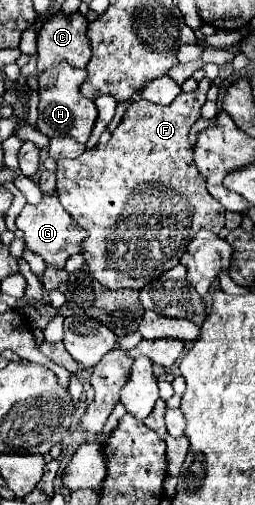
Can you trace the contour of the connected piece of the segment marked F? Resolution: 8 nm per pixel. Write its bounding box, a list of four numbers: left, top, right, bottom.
[56,79,226,289]

